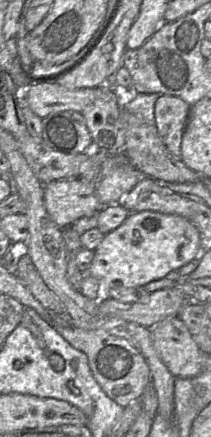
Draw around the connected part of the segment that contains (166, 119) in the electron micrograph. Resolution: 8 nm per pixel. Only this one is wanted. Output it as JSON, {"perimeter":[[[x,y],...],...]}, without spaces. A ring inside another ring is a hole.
{"perimeter":[[[168,94],[160,95],[155,102],[155,125],[159,136],[177,159],[182,157],[181,144],[190,109],[190,104]]]}

